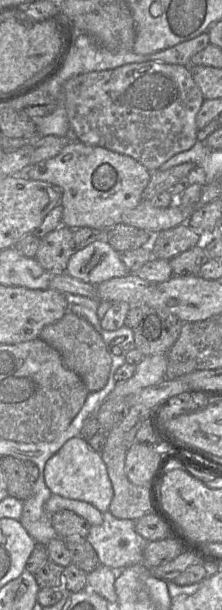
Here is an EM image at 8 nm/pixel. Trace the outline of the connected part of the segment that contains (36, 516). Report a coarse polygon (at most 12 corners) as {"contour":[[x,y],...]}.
{"contour":[[44,473],[18,520],[35,542],[58,537],[44,510],[51,494]]}

